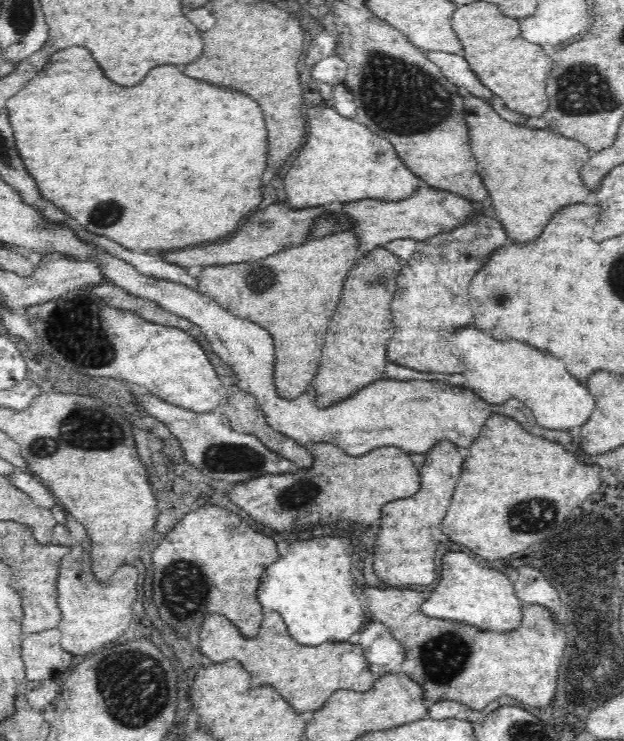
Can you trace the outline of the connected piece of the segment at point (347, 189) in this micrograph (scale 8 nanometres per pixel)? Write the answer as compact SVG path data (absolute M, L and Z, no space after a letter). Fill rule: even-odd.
M326 103L305 110L304 115L308 118L308 138L284 180L286 204L293 209L362 199L399 201L420 187L418 177L407 168L393 144L366 125L347 119Z

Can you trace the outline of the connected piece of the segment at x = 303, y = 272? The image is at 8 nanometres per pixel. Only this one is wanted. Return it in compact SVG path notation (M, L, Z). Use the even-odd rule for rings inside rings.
M342 231L312 239L300 246L287 248L262 260L204 267L197 276L199 283L196 289L204 296L216 301L232 315L251 320L272 334L276 344L274 384L280 397L295 399L308 390L310 382L314 380L320 366L320 354L322 354L330 316L338 306L346 276L352 264L361 255L358 246L360 241L354 231Z

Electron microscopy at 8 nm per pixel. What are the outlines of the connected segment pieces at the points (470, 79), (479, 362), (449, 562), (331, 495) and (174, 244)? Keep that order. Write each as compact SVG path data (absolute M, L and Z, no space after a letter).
M424 51L428 60L434 62L441 68L444 76L453 82L464 93L473 94L477 98L484 98L488 102L494 94L488 87L482 84L476 73L470 68L470 64L465 60L464 54L448 54L447 52Z
M462 328L449 340L452 352L460 358L460 362L466 366L463 372L465 376L464 386L476 393L481 399L490 404L504 404L505 400L517 398L533 412L535 421L542 428L550 430L570 430L574 426L582 426L595 409L595 398L590 396L588 388L580 384L568 370L564 360L558 360L550 354L544 354L528 344L522 344L518 340L506 340L498 342L490 338L488 334L476 330L476 328Z
M448 552L442 558L442 572L440 582L426 600L420 605L426 615L444 620L456 620L472 624L480 630L494 630L494 632L510 632L520 626L523 620L523 604L518 600L514 584L508 580L506 574L484 568L478 564L470 554L464 552Z
M308 443L306 447L314 455L313 466L309 469L299 469L295 473L286 475L264 474L260 478L231 485L228 498L245 513L248 520L280 530L280 534L284 534L284 530L290 532L300 526L306 528L314 525L325 526L328 522L336 522L336 520L352 520L352 522L372 526L372 524L380 524L380 510L384 504L414 496L420 490L418 468L410 458L410 453L401 448L385 446L374 448L364 456L350 456L332 443Z
M80 46L66 48L66 50L55 52L50 56L48 66L7 101L5 110L10 118L9 121L12 122L12 128L14 128L16 148L24 160L24 166L36 180L42 196L46 200L54 202L58 208L66 210L70 216L74 216L82 228L86 228L94 234L106 236L110 240L116 240L116 243L128 250L163 253L190 246L200 246L200 242L214 242L214 240L224 238L230 232L234 232L236 226L240 224L240 220L244 218L244 214L252 212L264 200L262 188L258 188L260 180L268 168L268 164L266 164L268 132L266 132L262 108L242 92L234 92L228 88L220 88L220 86L184 76L182 72L176 70L174 64L156 66L156 68L152 68L152 72L148 72L148 76L140 84L136 84L132 88L128 88L128 86L124 88L104 76L102 68L96 64L96 60L88 48L80 48Z

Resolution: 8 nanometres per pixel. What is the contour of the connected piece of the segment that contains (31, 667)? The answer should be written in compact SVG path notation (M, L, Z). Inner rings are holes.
M60 630L30 634L22 642L22 658L26 666L26 681L60 681L71 670L73 654L60 646Z

